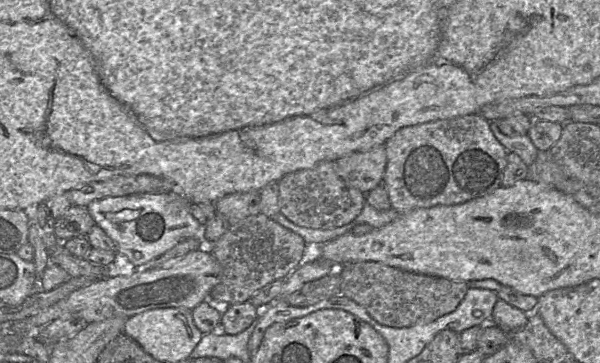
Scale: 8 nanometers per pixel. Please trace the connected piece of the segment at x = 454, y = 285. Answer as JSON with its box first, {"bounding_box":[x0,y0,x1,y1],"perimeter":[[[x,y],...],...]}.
{"bounding_box":[339,262,469,328],"perimeter":[[[377,262],[346,264],[339,274],[340,294],[362,306],[379,324],[393,328],[428,324],[451,313],[469,289],[467,282],[407,272]]]}

